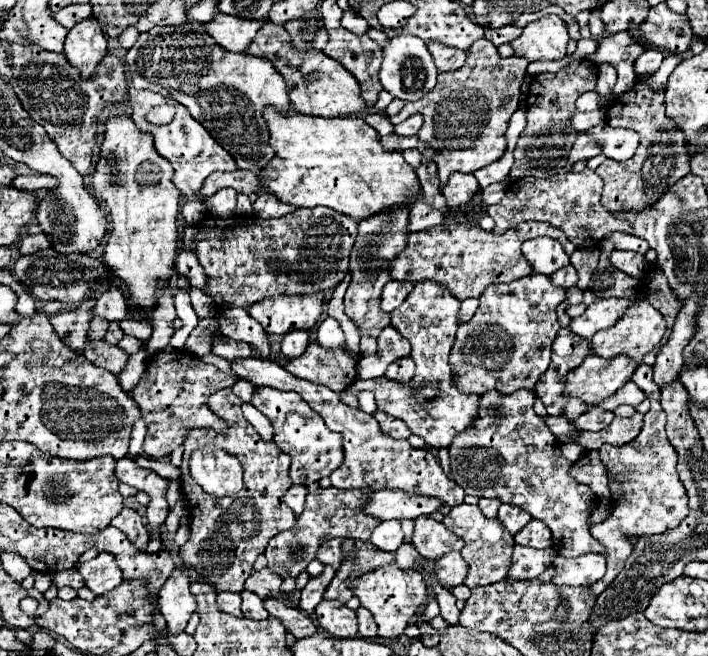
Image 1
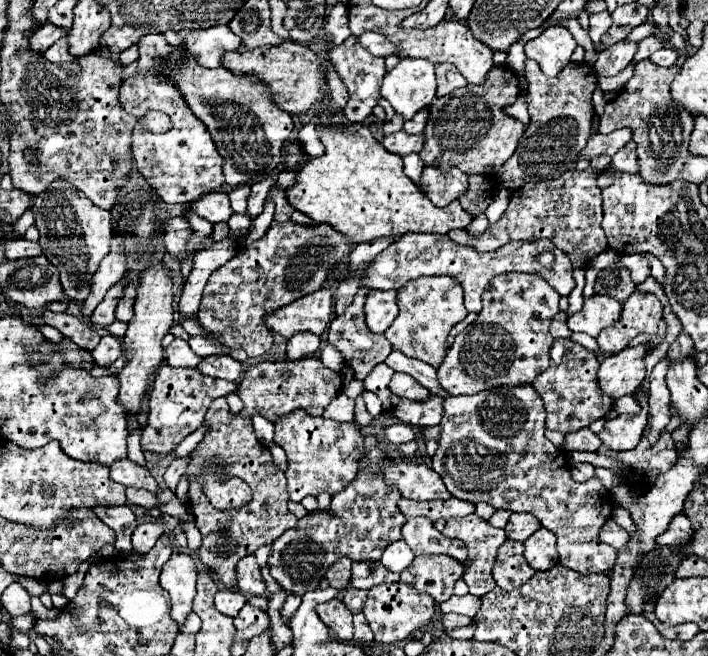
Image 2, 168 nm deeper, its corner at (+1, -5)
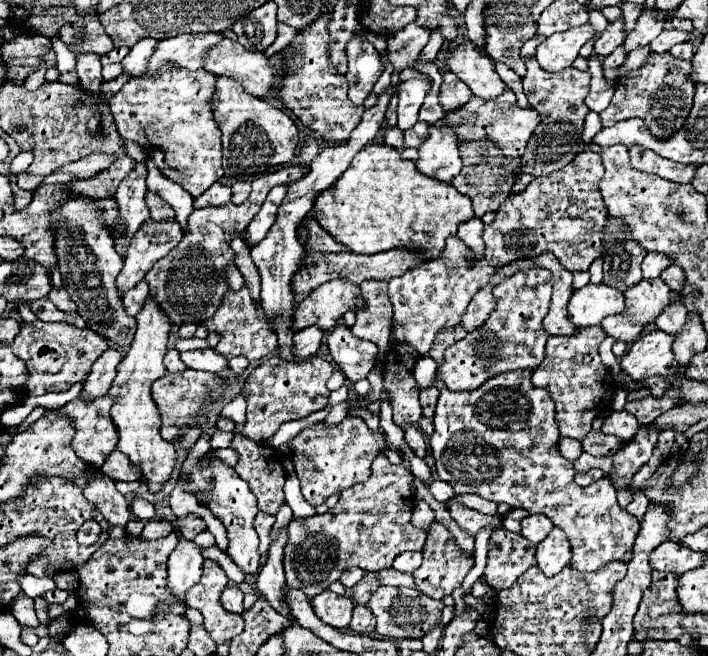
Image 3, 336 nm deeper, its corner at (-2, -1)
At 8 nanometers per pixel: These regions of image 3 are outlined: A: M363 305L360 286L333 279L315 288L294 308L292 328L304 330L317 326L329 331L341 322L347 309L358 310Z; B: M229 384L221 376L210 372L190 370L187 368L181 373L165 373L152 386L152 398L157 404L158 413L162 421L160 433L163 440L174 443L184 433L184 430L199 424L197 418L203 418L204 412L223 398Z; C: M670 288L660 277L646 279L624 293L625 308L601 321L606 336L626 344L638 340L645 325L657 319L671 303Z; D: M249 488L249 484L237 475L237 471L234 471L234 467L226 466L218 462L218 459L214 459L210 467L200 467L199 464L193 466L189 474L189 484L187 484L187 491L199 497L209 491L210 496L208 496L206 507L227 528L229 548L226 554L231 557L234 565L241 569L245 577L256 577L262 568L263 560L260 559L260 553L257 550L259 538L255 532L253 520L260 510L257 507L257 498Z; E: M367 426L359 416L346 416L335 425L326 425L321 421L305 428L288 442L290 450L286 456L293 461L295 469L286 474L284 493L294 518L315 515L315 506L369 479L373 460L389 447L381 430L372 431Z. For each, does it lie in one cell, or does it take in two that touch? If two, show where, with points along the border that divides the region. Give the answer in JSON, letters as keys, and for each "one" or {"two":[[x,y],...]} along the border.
{"A":"one","B":"one","C":"one","D":"one","E":{"two":[[294,470],[294,474],[299,482],[300,492],[314,507]]}}

